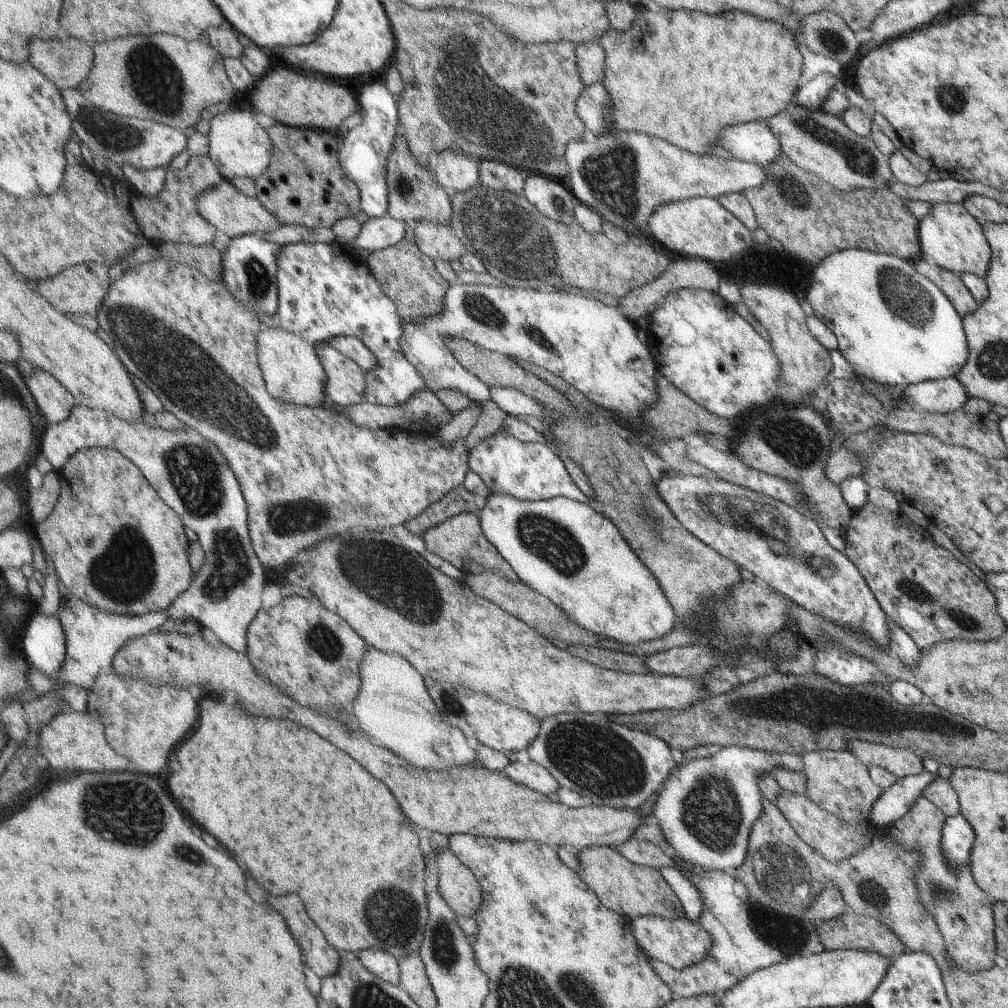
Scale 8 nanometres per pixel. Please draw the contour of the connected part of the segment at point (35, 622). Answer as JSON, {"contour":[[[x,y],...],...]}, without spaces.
{"contour":[[[38,614],[29,621],[21,637],[21,651],[31,666],[58,676],[68,654],[68,637],[61,616]]]}

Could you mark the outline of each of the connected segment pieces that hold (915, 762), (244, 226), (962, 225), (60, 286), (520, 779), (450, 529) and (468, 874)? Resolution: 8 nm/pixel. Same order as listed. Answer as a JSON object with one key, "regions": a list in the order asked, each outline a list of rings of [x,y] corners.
{"regions":[[[[856,739],[849,742],[848,751],[852,751],[868,767],[884,767],[898,779],[920,774],[924,770],[921,756],[904,747],[877,745]]],[[[225,180],[216,188],[210,189],[199,200],[201,213],[219,230],[230,236],[243,237],[246,235],[258,235],[259,233],[270,232],[274,226],[282,226],[280,219],[272,214],[271,210],[258,198],[251,198],[243,194],[232,184]]],[[[934,203],[931,211],[920,221],[920,242],[924,243],[923,257],[932,259],[939,267],[958,276],[972,273],[985,279],[991,264],[991,245],[984,226],[963,204]]],[[[84,263],[66,269],[62,274],[43,281],[29,280],[49,301],[64,313],[74,316],[98,316],[109,298],[112,287],[111,267],[100,263]]],[[[532,760],[528,764],[519,761],[509,762],[504,772],[518,784],[526,785],[545,795],[557,792],[560,788],[558,781],[548,772],[548,769]]],[[[460,513],[444,522],[435,524],[432,528],[425,530],[422,534],[426,548],[448,560],[458,570],[466,572],[478,571],[497,573],[514,578],[512,567],[506,562],[493,547],[493,544],[484,536],[479,525],[479,516],[474,513]]],[[[443,850],[442,853],[436,855],[439,874],[439,891],[448,903],[448,906],[451,906],[451,909],[456,911],[456,914],[472,919],[479,913],[483,903],[481,884],[476,876],[474,876],[474,873],[456,858],[456,855],[452,854],[452,852],[446,854],[446,852],[450,852],[450,850]]]]}

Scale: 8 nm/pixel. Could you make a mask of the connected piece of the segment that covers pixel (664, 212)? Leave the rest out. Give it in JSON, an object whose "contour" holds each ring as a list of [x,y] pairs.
{"contour":[[[692,197],[659,206],[646,228],[668,250],[682,257],[699,258],[709,263],[724,262],[755,245],[753,232],[740,222],[718,198]]]}

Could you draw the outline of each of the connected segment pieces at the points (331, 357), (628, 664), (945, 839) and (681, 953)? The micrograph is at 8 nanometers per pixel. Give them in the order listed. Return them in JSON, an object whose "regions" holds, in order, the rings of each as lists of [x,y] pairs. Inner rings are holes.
{"regions":[[[[331,342],[319,346],[318,351],[329,374],[327,395],[330,400],[344,407],[366,401],[365,372],[361,366]]],[[[570,645],[568,650],[578,658],[615,671],[646,673],[649,670],[649,666],[645,665],[644,658],[635,654],[587,647],[586,645]]],[[[962,813],[946,818],[942,830],[942,848],[952,869],[969,866],[969,856],[975,834]]],[[[646,915],[635,918],[632,926],[640,946],[651,957],[658,962],[667,963],[676,970],[687,969],[687,966],[706,960],[707,954],[711,952],[711,946],[714,945],[714,936],[704,931],[698,922],[686,917],[668,919],[658,915]]]]}

